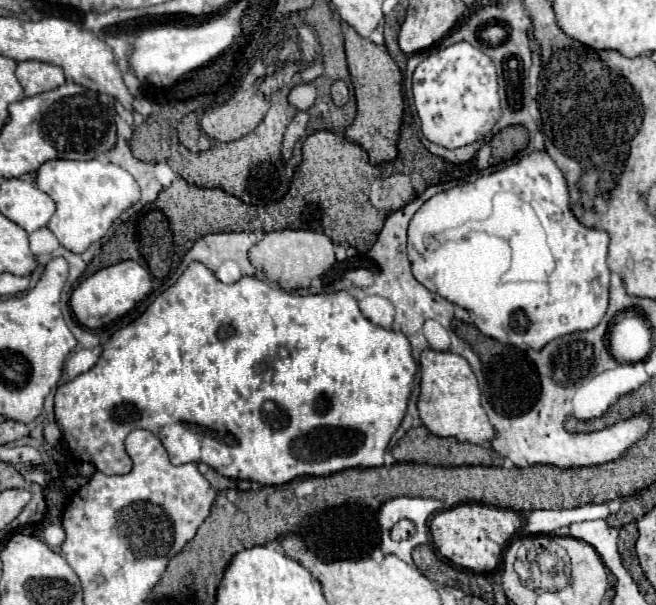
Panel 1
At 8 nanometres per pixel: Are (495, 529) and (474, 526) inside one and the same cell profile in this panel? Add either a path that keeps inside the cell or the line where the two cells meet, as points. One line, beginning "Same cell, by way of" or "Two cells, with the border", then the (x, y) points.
Same cell, by way of (478, 524)

